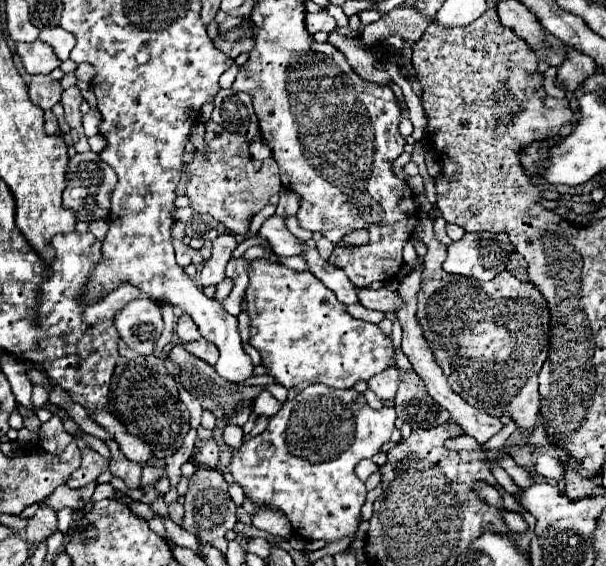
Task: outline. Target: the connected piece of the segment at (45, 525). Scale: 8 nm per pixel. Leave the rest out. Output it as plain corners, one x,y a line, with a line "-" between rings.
41,505
37,509
37,513
29,519
27,523
27,529
25,529
25,539
35,545
35,543
41,543
45,541
53,531
57,529
57,517
55,517
55,511
47,505

